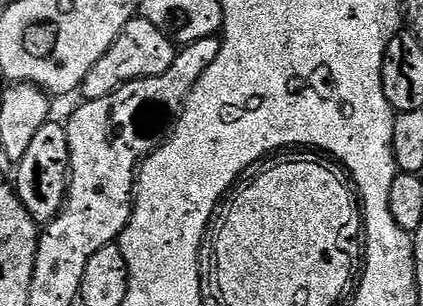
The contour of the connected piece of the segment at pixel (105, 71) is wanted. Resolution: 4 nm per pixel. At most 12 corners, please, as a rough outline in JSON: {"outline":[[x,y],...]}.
{"outline":[[132,18],[86,72],[83,97],[110,96],[158,76],[177,47],[145,18]]}

